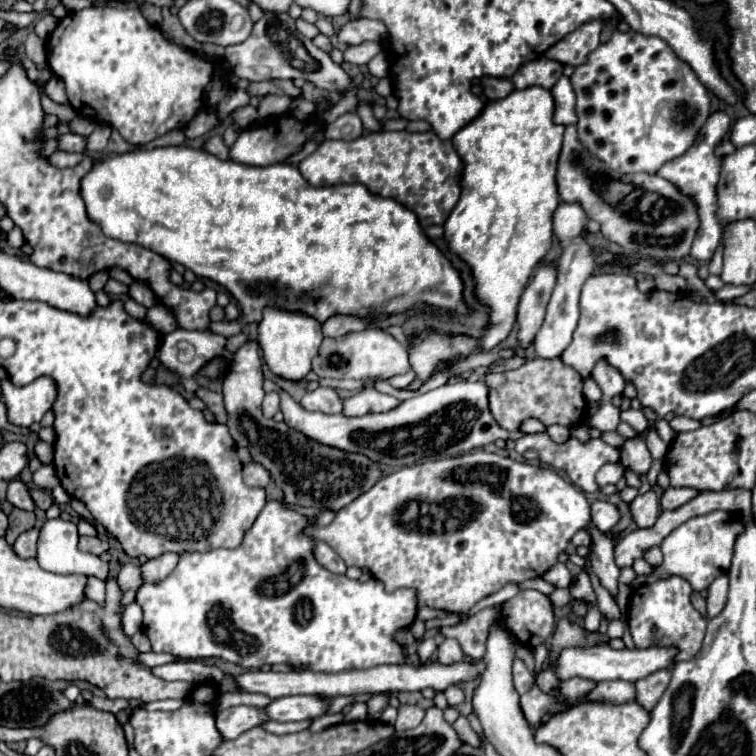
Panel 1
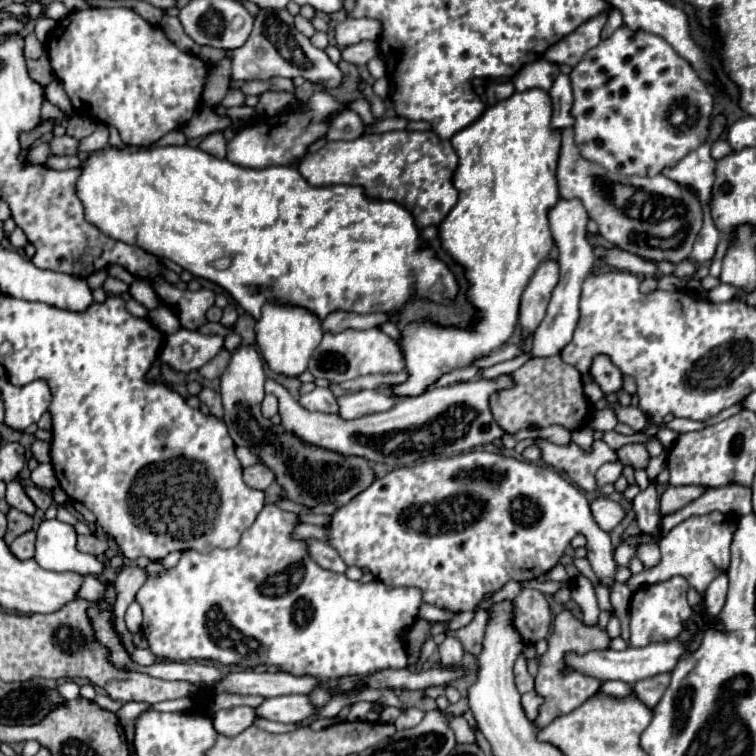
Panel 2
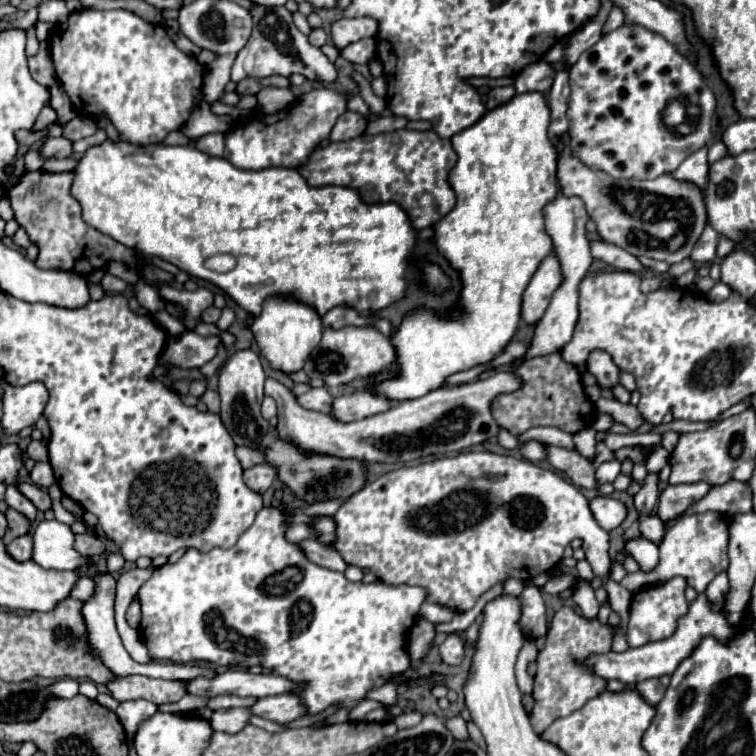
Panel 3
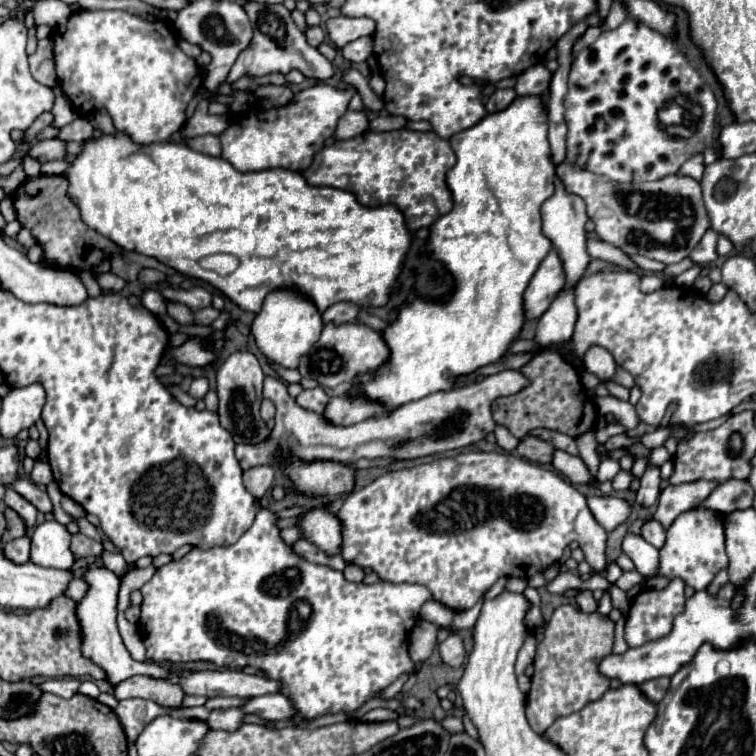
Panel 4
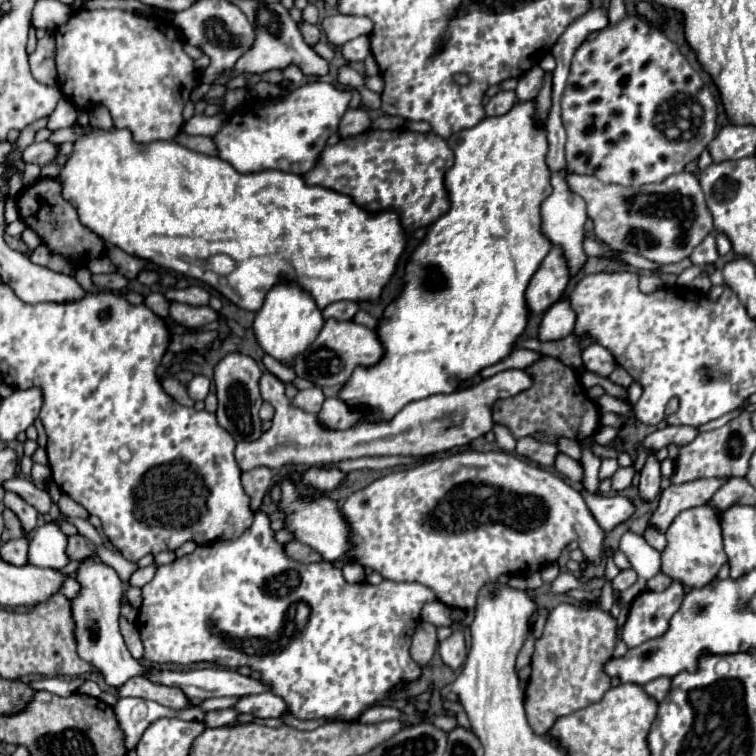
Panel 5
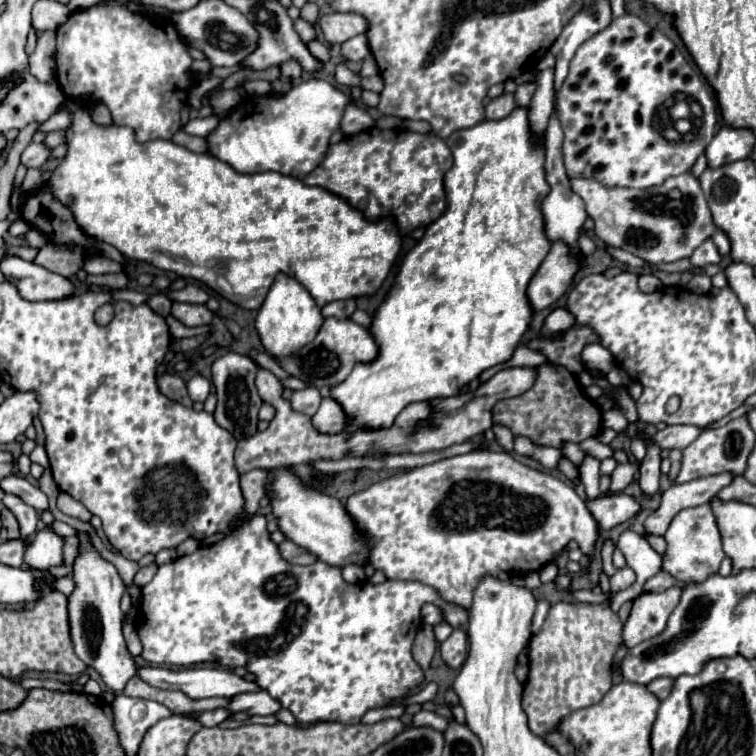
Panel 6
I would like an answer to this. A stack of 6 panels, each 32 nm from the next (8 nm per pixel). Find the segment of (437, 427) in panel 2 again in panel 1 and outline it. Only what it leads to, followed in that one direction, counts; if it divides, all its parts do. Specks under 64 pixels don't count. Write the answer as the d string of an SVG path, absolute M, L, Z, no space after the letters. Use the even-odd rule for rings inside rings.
M264 380L264 390L276 390L282 396L284 422L304 432L310 440L320 440L320 444L344 448L346 452L360 452L370 460L390 466L412 466L424 458L434 456L460 456L474 448L494 444L498 438L518 440L520 436L524 436L518 432L508 432L496 424L488 410L488 386L484 382L454 380L444 384L442 388L404 400L392 412L364 414L352 418L344 414L328 416L322 412L308 412L286 392L278 390L272 380Z

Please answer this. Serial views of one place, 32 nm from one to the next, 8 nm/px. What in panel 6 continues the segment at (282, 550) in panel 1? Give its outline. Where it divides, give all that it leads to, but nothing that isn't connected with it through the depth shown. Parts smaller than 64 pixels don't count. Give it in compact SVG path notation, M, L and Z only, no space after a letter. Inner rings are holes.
M252 516L248 524L238 528L232 536L222 538L220 542L212 546L200 546L188 556L176 558L170 564L162 564L156 572L156 576L142 588L142 602L138 608L138 618L136 618L136 630L140 636L140 642L144 646L142 658L150 664L174 664L174 666L190 666L198 662L218 662L228 668L236 666L246 666L252 674L256 674L256 682L260 684L262 690L268 690L272 698L280 700L284 708L288 708L296 720L300 722L342 722L342 724L356 724L360 718L366 714L370 708L386 706L394 698L404 696L410 688L418 686L424 680L422 668L414 662L412 658L412 642L414 634L420 628L420 608L422 604L432 602L438 604L452 628L466 626L468 622L468 610L444 602L434 588L424 586L420 582L398 582L398 580L386 580L382 584L370 584L370 582L360 582L360 584L348 584L342 578L342 570L336 566L330 566L326 562L314 562L310 566L298 566L290 564L282 558L280 548L270 540L270 532L266 528L266 518L264 516Z

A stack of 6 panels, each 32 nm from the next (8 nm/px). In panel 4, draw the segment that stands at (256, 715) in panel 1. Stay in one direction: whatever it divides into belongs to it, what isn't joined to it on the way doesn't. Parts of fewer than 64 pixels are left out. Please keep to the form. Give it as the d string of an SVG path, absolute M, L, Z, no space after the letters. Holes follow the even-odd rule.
M228 708L228 710L214 710L206 722L208 722L208 726L212 730L234 732L234 730L238 730L244 724L244 718L246 718L244 710Z

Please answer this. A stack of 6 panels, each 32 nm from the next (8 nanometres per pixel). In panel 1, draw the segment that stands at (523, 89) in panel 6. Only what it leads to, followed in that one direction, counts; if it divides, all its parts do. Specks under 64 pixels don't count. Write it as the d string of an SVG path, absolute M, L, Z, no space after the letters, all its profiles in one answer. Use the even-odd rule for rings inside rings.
M546 56L536 58L532 62L522 64L516 74L512 76L512 82L516 84L516 88L528 88L532 84L540 84L544 88L552 88L558 78L564 74L564 64L550 60Z

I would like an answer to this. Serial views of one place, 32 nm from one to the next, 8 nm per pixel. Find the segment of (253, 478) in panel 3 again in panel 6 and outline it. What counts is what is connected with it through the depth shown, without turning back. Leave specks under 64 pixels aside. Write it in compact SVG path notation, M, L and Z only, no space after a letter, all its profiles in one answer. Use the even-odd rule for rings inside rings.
M256 468L256 470L250 470L250 472L240 476L240 488L242 488L244 498L246 498L244 508L246 508L248 516L256 514L256 510L260 506L260 500L266 494L268 478L270 478L270 472L264 470L264 468Z

